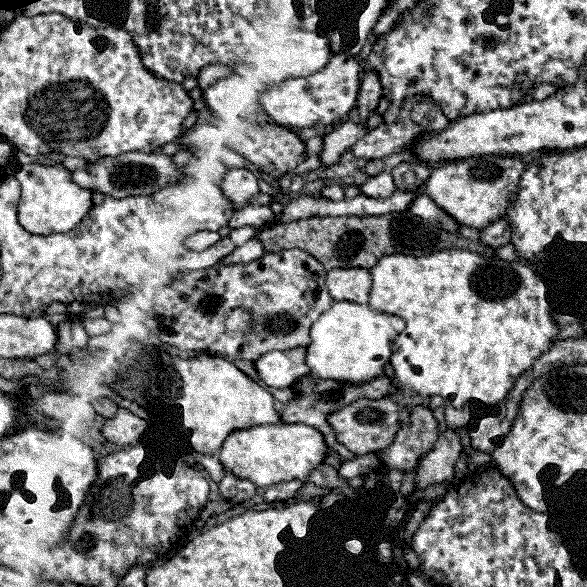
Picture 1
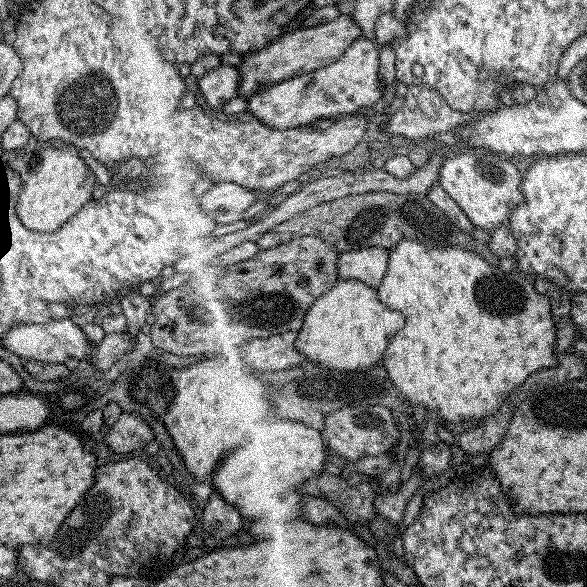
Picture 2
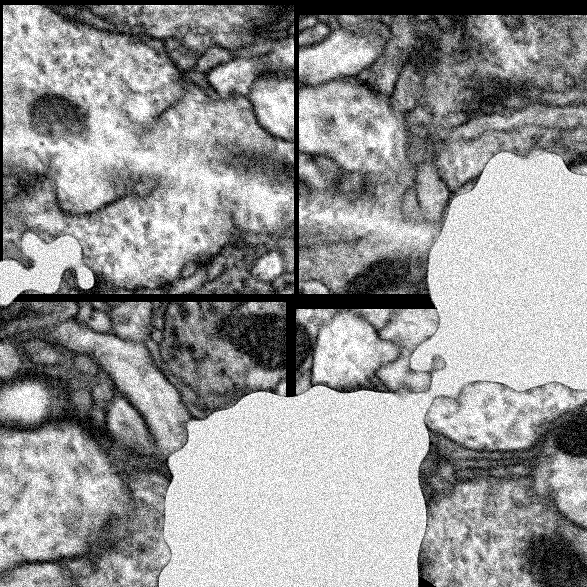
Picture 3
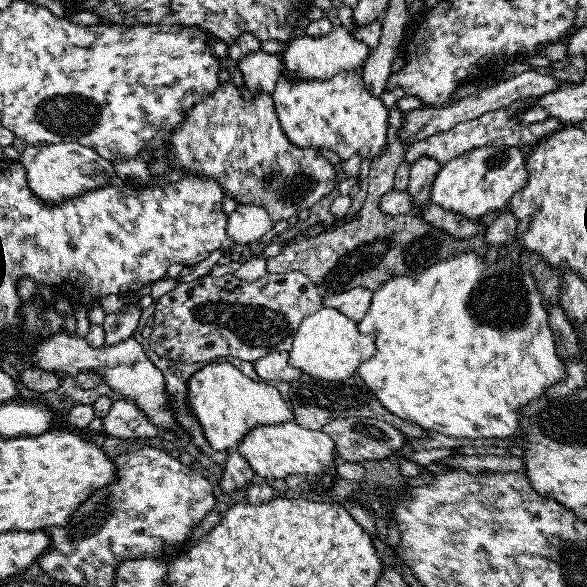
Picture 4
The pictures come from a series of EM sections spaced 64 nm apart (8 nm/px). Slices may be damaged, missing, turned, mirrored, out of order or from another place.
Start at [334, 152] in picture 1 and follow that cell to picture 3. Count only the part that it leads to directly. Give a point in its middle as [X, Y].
[219, 146]

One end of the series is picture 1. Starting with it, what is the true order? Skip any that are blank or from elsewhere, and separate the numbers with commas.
1, 2, 4, 3

